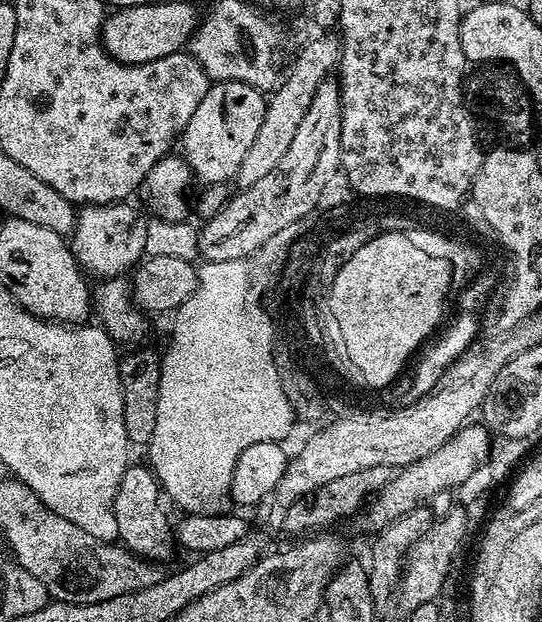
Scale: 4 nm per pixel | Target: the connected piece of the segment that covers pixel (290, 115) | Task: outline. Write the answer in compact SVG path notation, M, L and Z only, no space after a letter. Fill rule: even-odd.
M317 35L314 41L309 41L297 53L297 58L288 65L280 78L276 89L272 90L268 98L265 114L263 115L263 127L255 134L243 163L239 163L239 171L235 178L238 190L252 187L259 183L268 173L283 159L287 147L291 147L295 131L299 131L299 122L303 115L307 115L307 107L311 107L311 99L315 99L315 91L319 91L319 83L323 83L338 68L341 60L341 41L333 35Z

